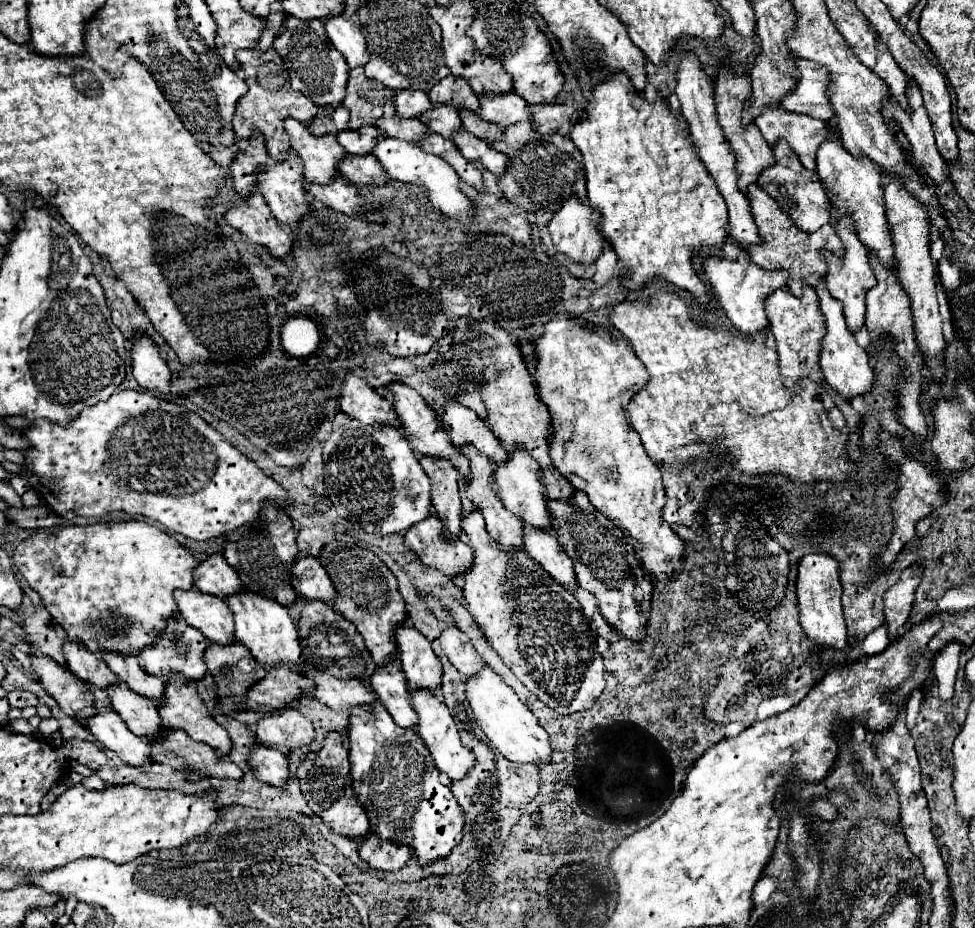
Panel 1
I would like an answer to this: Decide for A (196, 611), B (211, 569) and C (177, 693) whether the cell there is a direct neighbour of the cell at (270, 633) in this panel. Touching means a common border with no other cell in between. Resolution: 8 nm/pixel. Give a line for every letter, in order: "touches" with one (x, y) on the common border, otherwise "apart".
A: touches (232, 618)
B: touches (234, 594)
C: apart

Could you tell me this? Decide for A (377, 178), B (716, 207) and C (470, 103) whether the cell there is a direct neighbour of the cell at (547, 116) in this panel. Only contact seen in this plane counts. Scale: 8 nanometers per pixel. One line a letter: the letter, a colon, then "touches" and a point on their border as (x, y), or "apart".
A: apart
B: touches (574, 125)
C: apart

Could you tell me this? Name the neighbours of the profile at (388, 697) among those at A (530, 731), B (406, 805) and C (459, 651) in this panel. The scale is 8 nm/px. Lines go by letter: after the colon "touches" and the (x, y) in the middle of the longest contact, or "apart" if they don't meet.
A: apart
B: touches (393, 718)
C: apart

